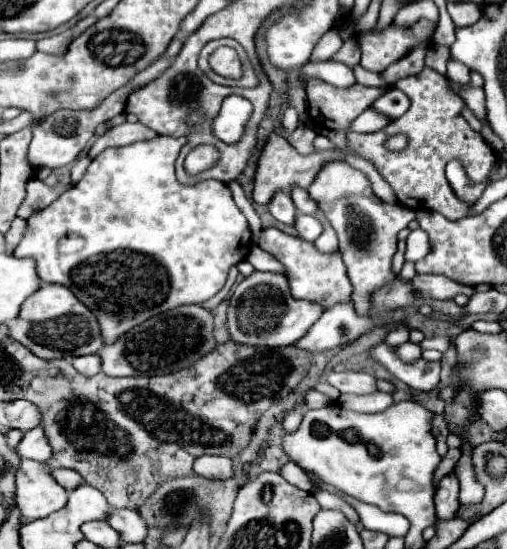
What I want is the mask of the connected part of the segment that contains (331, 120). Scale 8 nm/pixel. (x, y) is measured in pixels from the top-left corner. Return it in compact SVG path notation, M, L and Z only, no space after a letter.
M310 78L306 82L308 114L312 122L320 122L330 130L348 130L350 120L370 108L380 96L380 88L366 88L354 84L350 88L336 88L324 80Z

